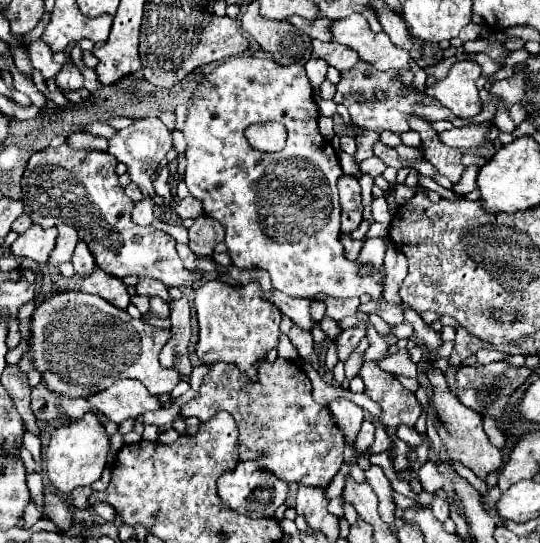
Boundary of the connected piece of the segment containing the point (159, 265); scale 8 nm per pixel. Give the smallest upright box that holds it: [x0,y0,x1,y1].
[21,142,203,286]

